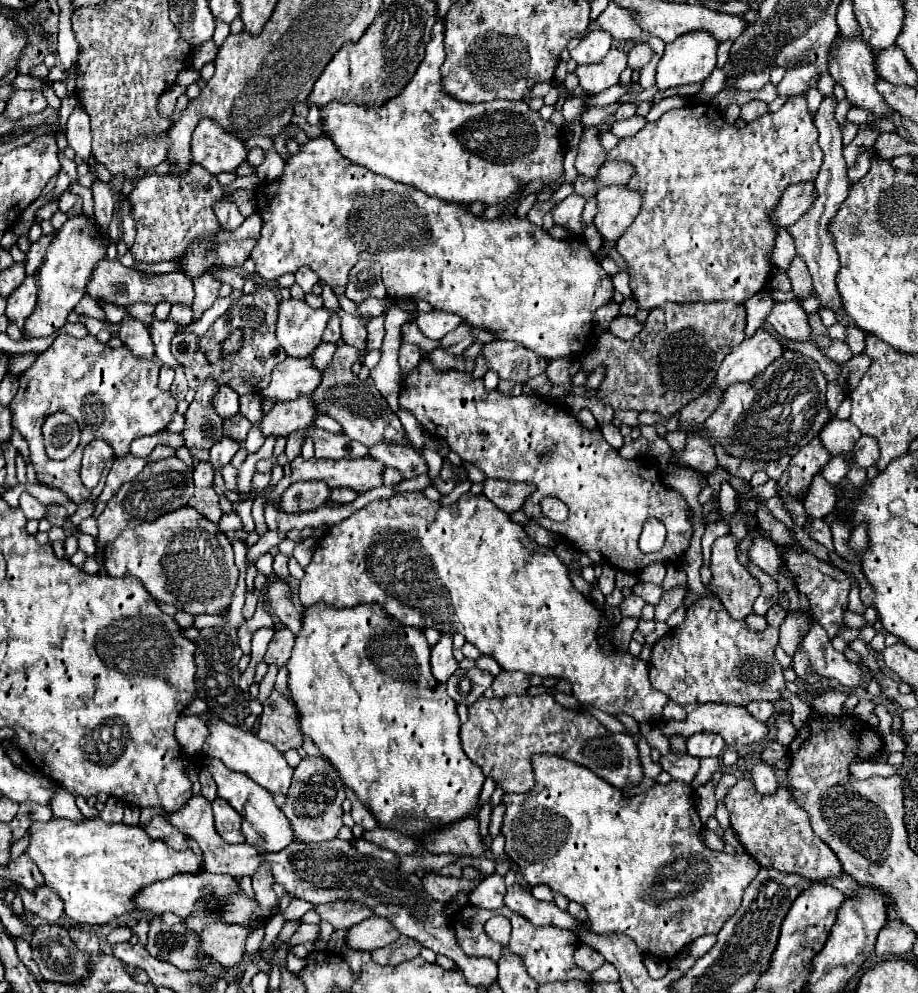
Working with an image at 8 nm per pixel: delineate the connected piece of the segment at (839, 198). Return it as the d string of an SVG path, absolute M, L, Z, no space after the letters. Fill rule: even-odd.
M823 98L819 112L815 114L815 126L819 130L819 146L823 150L823 164L821 164L821 172L817 174L815 186L817 186L817 200L813 202L813 206L803 214L803 218L799 222L795 222L793 226L789 226L791 236L795 238L795 246L797 246L797 254L805 260L809 274L813 278L813 288L819 296L819 300L825 304L825 308L833 310L835 314L845 314L841 300L839 300L839 290L835 284L835 276L839 272L839 256L835 252L835 242L829 230L829 224L835 216L835 212L841 208L843 200L849 196L849 180L847 180L847 166L843 160L843 142L841 142L841 128L833 118L837 100L835 98Z

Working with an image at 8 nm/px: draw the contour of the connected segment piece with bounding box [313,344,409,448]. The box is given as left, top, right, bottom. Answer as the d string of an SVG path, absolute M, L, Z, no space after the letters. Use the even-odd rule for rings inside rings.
M339 344L329 368L323 372L323 380L315 390L315 402L319 406L319 410L331 418L335 418L341 426L343 432L365 444L365 446L375 446L379 442L389 442L389 444L403 444L409 446L407 440L407 432L403 428L403 424L399 422L399 418L395 416L395 412L389 408L387 400L381 396L381 392L375 386L367 386L365 382L361 382L353 372L351 372L351 364L357 360L357 350L347 346L347 344Z

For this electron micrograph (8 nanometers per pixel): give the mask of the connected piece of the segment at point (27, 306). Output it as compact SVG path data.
M27 276L23 284L15 288L15 292L7 298L5 314L9 320L15 320L19 328L23 328L23 322L33 312L35 302L37 302L37 280L35 276Z

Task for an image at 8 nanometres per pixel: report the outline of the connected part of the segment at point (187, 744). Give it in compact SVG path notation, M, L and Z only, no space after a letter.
M181 716L175 724L175 736L187 754L201 750L209 734L209 724L201 716Z

